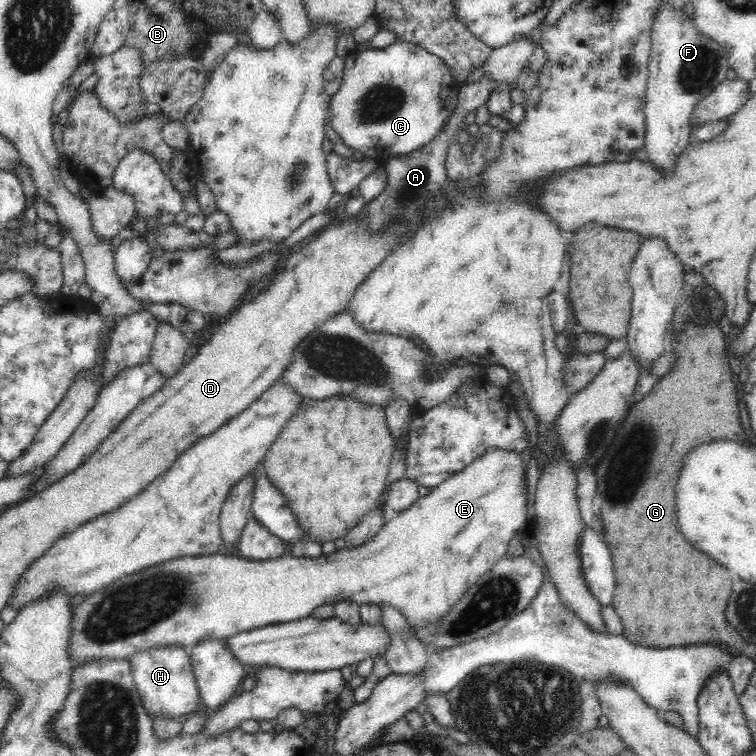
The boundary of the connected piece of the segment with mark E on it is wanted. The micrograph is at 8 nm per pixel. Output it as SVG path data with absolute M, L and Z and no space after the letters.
M488 449L482 456L479 456L474 462L471 462L466 468L460 472L453 474L447 478L442 484L431 488L430 493L423 497L418 497L418 500L411 504L406 510L400 511L397 514L392 514L386 524L380 529L377 536L370 540L367 544L354 549L343 549L339 552L335 551L333 554L322 554L320 558L300 558L291 556L289 552L282 555L280 558L274 560L264 560L264 562L254 562L246 560L241 556L234 555L204 555L204 556L185 556L175 560L170 560L166 563L156 564L150 568L144 568L139 572L122 576L122 579L116 580L111 585L98 589L94 594L90 594L75 608L74 617L72 617L72 636L70 636L70 661L73 667L76 668L78 663L89 661L92 659L118 659L126 660L142 649L159 647L160 645L176 644L181 647L194 646L198 641L204 639L228 639L236 636L238 633L254 630L255 628L262 628L264 626L290 622L293 620L303 619L312 615L312 612L324 605L335 606L338 602L350 600L356 602L359 607L362 604L386 604L392 606L406 618L406 622L411 631L416 627L423 627L424 625L435 625L439 620L444 618L466 594L469 588L476 584L486 572L494 568L504 556L507 555L507 549L514 536L521 529L529 529L532 517L528 514L528 507L526 504L526 476L524 477L524 458L516 451L508 451L508 449Z

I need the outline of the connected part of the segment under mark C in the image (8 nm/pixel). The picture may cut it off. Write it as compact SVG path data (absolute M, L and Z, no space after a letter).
M397 38L386 48L359 47L345 59L344 81L338 93L331 96L327 121L335 140L344 142L354 150L360 150L366 159L383 163L426 146L442 131L456 108L458 94L463 85L454 81L454 76L440 57L418 45Z

